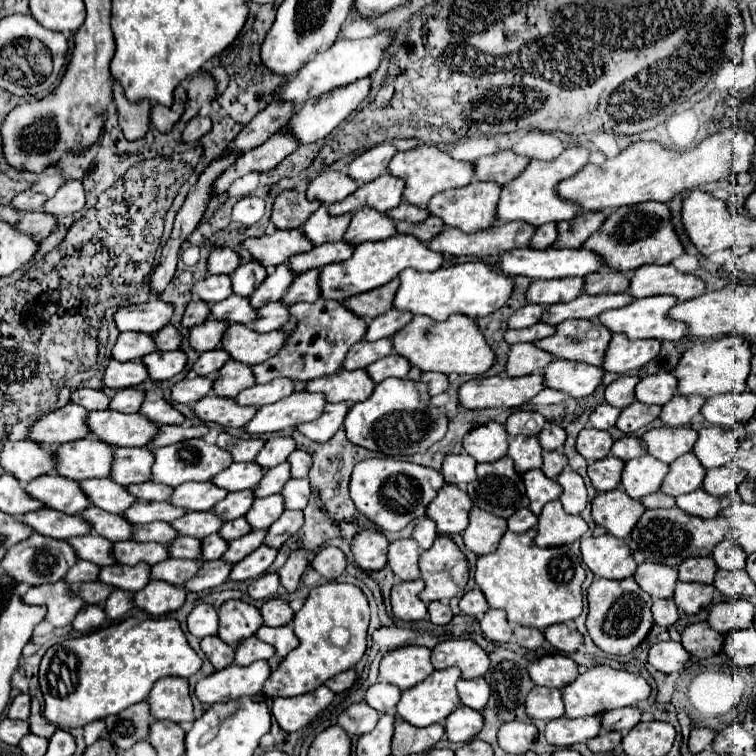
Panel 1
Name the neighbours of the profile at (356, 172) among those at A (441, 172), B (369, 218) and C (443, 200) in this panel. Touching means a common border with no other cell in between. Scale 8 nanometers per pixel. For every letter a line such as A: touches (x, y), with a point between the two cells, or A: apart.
A: touches (389, 160)
B: apart
C: apart

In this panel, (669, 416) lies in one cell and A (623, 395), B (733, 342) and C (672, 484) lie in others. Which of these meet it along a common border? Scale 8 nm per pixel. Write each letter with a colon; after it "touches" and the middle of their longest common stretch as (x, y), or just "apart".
A: apart
B: touches (691, 394)
C: apart

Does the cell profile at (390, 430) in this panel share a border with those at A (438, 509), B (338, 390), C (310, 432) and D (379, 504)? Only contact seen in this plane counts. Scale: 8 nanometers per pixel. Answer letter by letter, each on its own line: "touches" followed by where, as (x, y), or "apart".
A: apart
B: touches (364, 399)
C: touches (345, 416)
D: touches (394, 457)

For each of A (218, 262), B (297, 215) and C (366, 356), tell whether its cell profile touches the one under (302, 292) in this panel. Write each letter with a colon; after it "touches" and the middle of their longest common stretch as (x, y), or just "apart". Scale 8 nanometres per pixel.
A: apart
B: apart
C: apart

